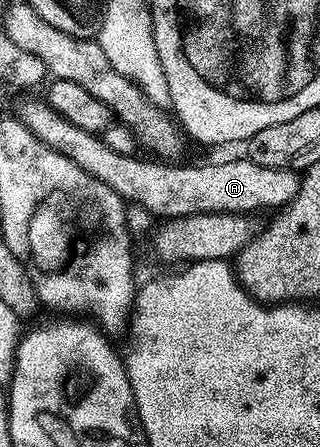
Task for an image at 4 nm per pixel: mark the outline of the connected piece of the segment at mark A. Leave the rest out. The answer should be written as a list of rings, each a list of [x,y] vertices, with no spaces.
[[[43,99],[21,102],[17,119],[41,143],[65,155],[65,159],[73,159],[81,171],[117,191],[124,202],[140,204],[159,219],[187,217],[190,213],[251,215],[254,209],[277,211],[299,193],[301,177],[293,169],[261,167],[246,159],[219,161],[216,165],[162,165],[159,159],[142,161],[139,155],[121,155],[106,145],[102,136],[73,127],[69,119],[53,111]]]

